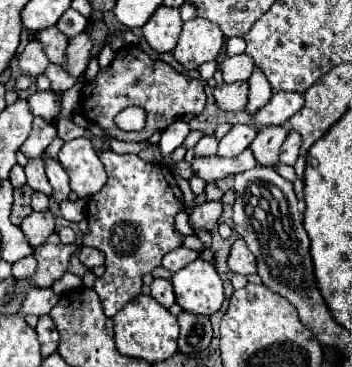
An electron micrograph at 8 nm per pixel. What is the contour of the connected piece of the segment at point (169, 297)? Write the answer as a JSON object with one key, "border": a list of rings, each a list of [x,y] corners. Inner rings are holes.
{"border":[[[153,279],[153,283],[151,283],[151,297],[155,301],[159,301],[163,307],[169,309],[175,303],[175,293],[173,293],[171,281],[167,281],[167,279]]]}

